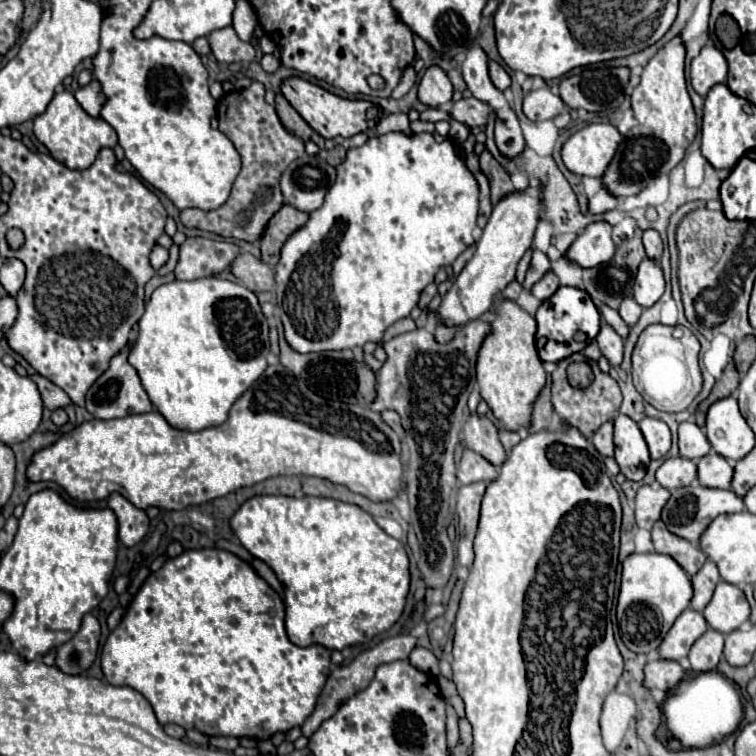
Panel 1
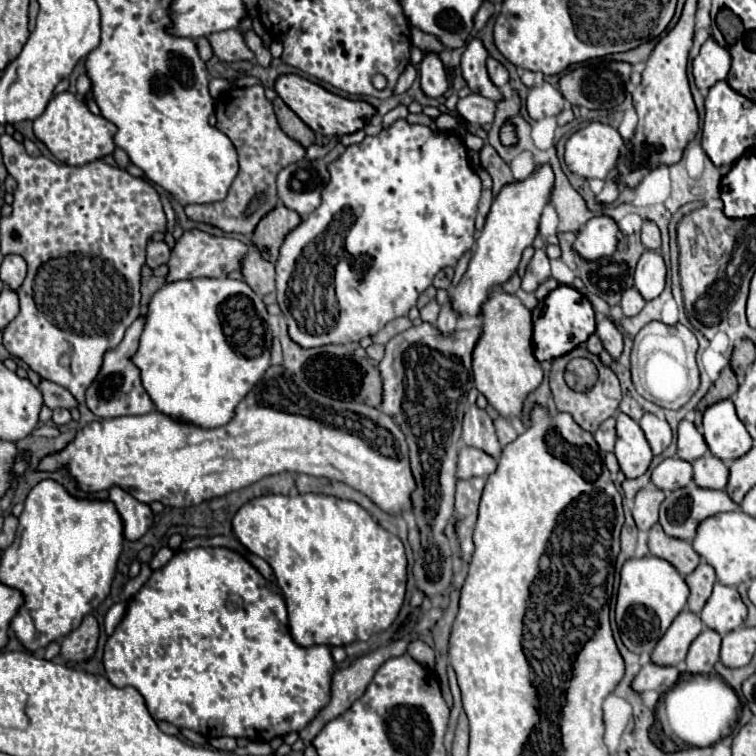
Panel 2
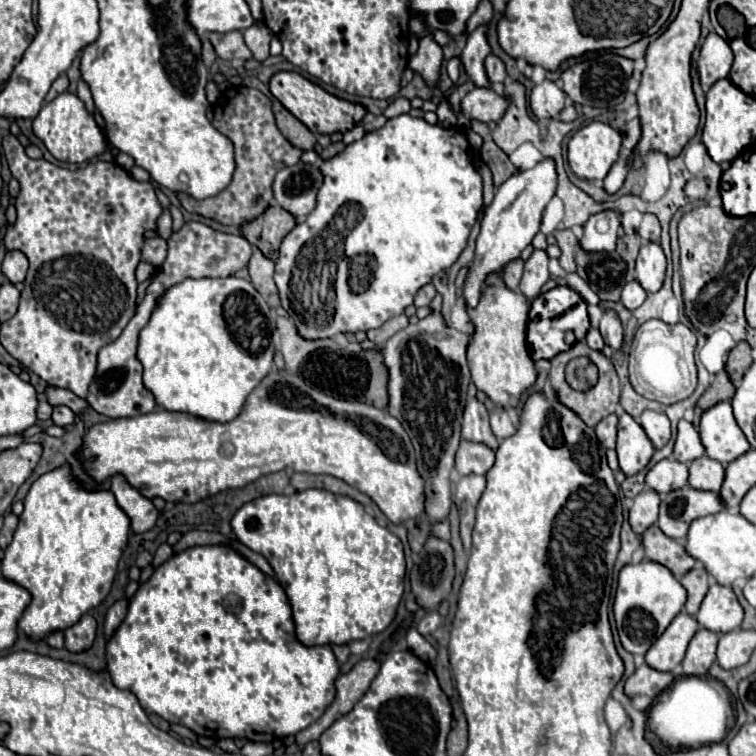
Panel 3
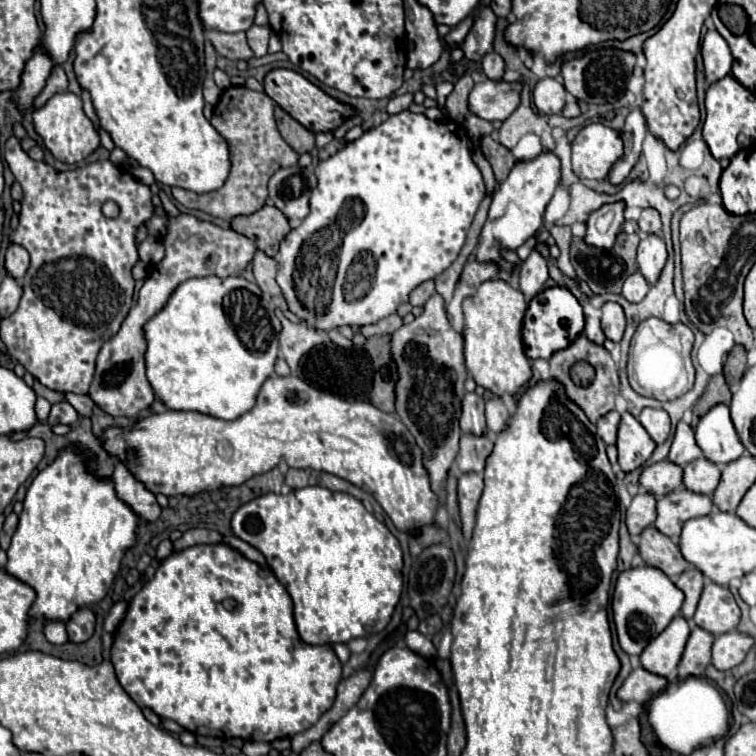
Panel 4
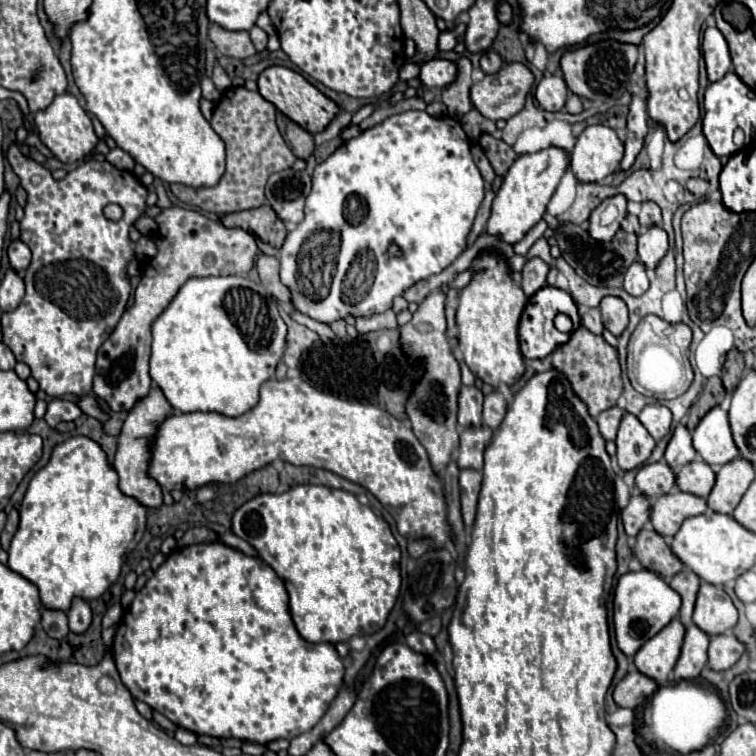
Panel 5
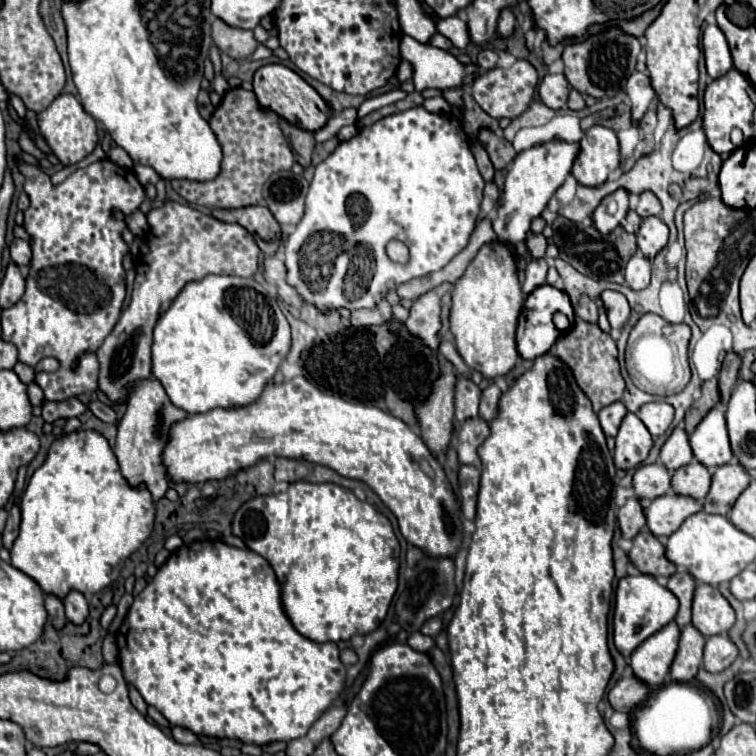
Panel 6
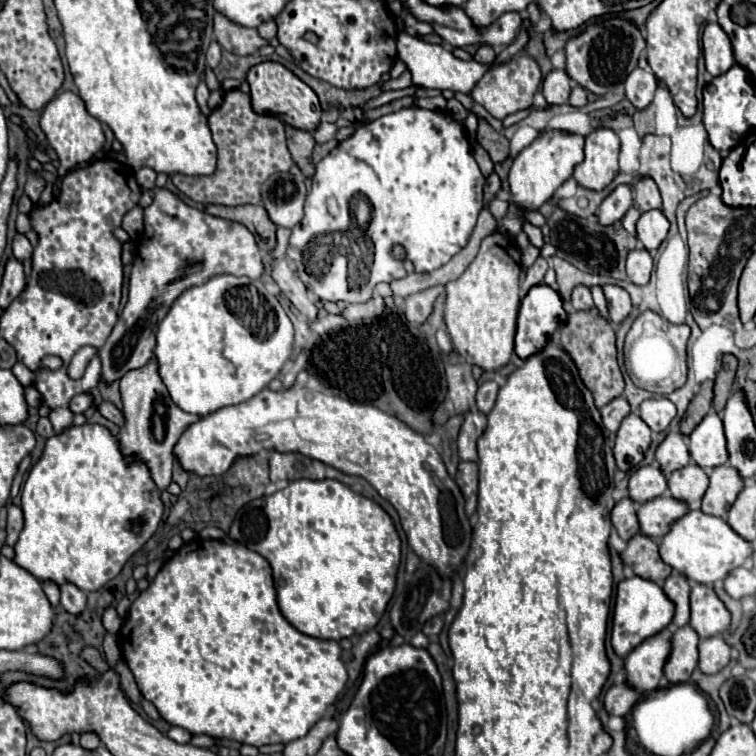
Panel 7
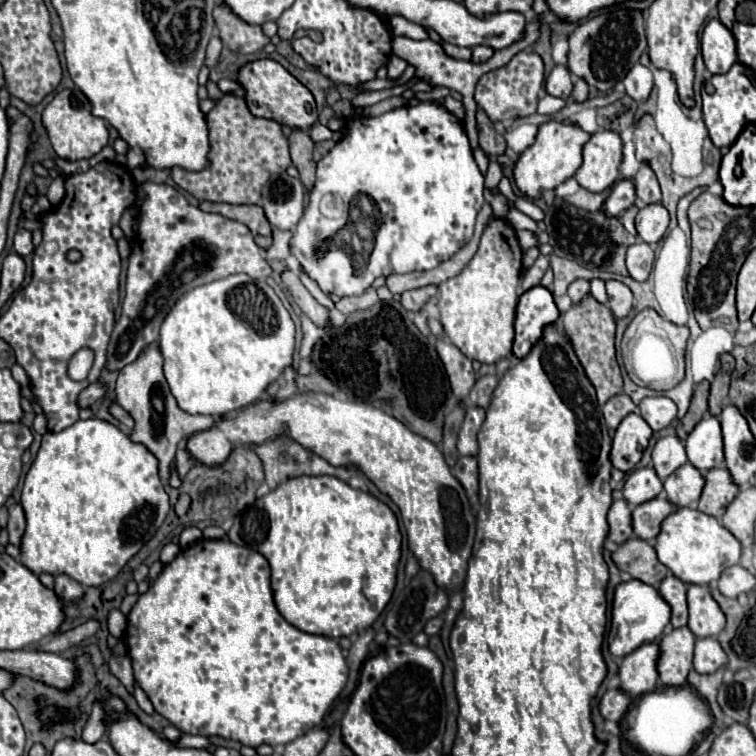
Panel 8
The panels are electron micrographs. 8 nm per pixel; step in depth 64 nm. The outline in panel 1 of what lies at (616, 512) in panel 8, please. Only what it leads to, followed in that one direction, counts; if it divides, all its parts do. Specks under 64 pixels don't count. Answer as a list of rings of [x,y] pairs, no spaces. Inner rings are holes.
[[[650,484],[650,486],[642,486],[636,494],[636,524],[640,528],[650,530],[654,526],[654,522],[660,518],[662,508],[666,506],[666,502],[670,500],[670,492],[664,486],[658,484]]]

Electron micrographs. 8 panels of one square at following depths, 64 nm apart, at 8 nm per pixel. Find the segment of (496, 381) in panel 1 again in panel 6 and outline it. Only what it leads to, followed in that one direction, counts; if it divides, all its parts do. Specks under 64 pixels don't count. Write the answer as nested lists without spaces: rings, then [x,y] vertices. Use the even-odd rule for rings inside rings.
[[[502,242],[482,246],[464,276],[456,280],[452,292],[450,330],[456,336],[456,348],[468,368],[480,372],[488,380],[494,380],[498,376],[506,376],[516,366],[516,326],[522,306],[524,294],[518,284],[512,246]]]

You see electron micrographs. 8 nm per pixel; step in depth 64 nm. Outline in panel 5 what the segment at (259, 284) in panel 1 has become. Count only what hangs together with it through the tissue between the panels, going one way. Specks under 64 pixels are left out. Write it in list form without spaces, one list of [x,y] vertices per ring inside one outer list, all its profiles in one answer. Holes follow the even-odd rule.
[[[260,254],[256,258],[256,270],[258,270],[258,276],[260,276],[260,284],[266,286],[266,290],[276,296],[278,300],[282,302],[288,302],[290,300],[290,292],[286,286],[280,284],[278,280],[278,260],[274,256],[266,256],[266,254]]]

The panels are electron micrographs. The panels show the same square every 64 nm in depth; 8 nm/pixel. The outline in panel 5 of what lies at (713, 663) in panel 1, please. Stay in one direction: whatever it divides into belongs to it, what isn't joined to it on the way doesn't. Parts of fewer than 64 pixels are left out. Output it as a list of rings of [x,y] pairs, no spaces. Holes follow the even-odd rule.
[[[690,624],[686,628],[682,652],[680,652],[680,658],[674,668],[674,676],[678,680],[694,680],[700,676],[702,668],[706,666],[708,644],[710,644],[710,636],[702,630],[698,630],[698,626]]]

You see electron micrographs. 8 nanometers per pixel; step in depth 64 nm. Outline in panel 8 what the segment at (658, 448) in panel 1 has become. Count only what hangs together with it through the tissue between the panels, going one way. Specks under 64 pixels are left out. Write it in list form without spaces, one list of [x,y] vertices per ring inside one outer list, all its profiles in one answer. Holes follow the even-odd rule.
[[[666,396],[644,398],[638,408],[640,408],[640,416],[648,422],[648,426],[654,432],[666,428],[676,418],[676,404]]]

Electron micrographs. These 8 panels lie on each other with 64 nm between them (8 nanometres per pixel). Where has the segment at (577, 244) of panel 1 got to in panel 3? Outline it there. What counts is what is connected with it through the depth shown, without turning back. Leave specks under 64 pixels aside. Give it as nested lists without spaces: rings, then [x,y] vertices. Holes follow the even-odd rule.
[[[600,212],[590,216],[590,220],[584,224],[584,236],[580,240],[582,250],[586,252],[610,252],[616,246],[618,240],[618,228],[620,228],[620,216],[616,212]],[[608,218],[608,230],[598,232],[596,224],[598,220]]]

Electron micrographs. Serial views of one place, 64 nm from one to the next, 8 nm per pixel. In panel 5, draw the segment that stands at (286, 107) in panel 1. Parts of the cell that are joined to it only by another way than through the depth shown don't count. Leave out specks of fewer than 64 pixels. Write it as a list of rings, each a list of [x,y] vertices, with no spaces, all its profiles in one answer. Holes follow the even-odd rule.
[[[282,112],[276,114],[276,122],[278,122],[278,128],[280,128],[286,144],[296,154],[296,158],[304,158],[306,160],[312,154],[312,150],[314,150],[314,136],[308,130],[300,128],[296,122],[292,122]]]

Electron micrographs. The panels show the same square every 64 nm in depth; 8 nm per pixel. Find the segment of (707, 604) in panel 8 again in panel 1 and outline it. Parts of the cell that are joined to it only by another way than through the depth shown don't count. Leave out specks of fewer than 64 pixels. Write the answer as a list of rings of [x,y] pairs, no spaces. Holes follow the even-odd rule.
[[[718,582],[716,592],[702,614],[708,626],[712,626],[722,634],[730,634],[732,630],[748,622],[750,604],[738,586],[728,582]]]

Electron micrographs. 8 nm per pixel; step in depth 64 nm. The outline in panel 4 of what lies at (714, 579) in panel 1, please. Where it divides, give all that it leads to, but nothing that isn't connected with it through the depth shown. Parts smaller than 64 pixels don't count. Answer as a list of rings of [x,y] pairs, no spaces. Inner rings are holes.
[[[690,566],[684,574],[680,574],[680,578],[676,580],[676,586],[686,596],[684,606],[682,606],[682,614],[688,620],[692,620],[692,616],[696,612],[696,606],[698,606],[698,600],[700,600],[702,590],[704,590],[704,574],[696,566]]]

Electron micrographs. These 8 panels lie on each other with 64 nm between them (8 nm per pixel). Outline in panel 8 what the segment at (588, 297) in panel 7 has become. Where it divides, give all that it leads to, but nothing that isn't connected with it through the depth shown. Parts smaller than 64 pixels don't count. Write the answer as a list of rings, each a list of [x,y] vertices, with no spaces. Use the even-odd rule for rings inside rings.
[[[576,280],[568,288],[568,296],[572,298],[572,302],[582,302],[582,298],[586,298],[586,294],[590,294],[590,282],[586,282],[586,280]]]

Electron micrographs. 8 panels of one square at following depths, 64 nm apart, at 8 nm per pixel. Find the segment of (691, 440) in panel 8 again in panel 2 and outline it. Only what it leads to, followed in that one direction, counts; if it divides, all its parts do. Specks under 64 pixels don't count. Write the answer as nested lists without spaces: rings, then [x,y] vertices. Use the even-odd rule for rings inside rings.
[[[730,398],[716,402],[704,412],[704,440],[710,452],[728,464],[744,456],[754,444]]]

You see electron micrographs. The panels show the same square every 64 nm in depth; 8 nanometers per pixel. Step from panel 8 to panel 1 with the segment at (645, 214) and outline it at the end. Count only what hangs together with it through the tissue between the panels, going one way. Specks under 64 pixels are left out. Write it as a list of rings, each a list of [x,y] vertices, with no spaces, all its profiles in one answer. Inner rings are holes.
[[[644,260],[638,268],[636,274],[636,284],[634,284],[634,300],[644,306],[650,308],[654,306],[654,302],[660,300],[660,296],[664,294],[664,276],[662,276],[662,268],[656,260]]]

